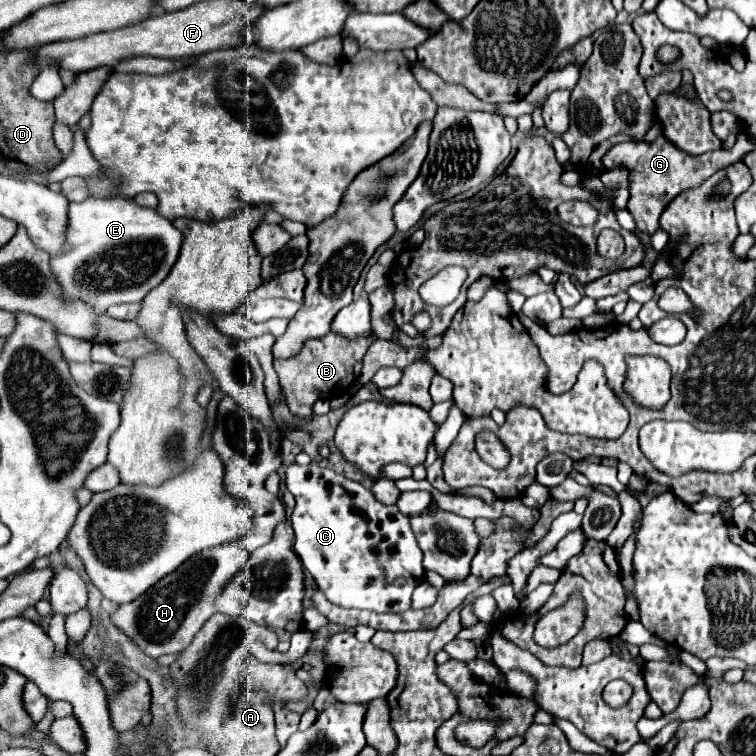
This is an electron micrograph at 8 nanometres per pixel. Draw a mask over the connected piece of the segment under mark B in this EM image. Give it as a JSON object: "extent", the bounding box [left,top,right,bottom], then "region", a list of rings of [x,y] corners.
{"extent":[273,334,375,418],"region":[[[327,334],[319,340],[305,342],[299,356],[289,360],[273,360],[273,368],[279,376],[279,384],[291,408],[291,414],[297,418],[305,418],[311,414],[311,406],[319,398],[335,398],[343,396],[349,386],[353,386],[361,374],[361,360],[375,336],[347,340],[337,334]]]}

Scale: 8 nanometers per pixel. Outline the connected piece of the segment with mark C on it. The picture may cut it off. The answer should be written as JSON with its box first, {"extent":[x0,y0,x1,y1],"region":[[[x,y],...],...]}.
{"extent":[285,464,425,612],"region":[[[289,464],[285,466],[285,486],[287,490],[295,496],[295,510],[291,514],[291,526],[293,526],[293,532],[295,532],[295,550],[303,562],[303,566],[309,570],[309,574],[315,578],[319,590],[327,596],[329,602],[337,604],[337,606],[343,606],[343,608],[361,608],[361,610],[373,610],[373,612],[405,612],[411,608],[411,596],[413,596],[413,590],[417,588],[417,584],[423,580],[425,576],[425,568],[423,568],[423,552],[413,536],[413,530],[411,530],[411,524],[409,524],[409,518],[403,516],[397,506],[387,506],[387,504],[381,504],[373,494],[371,490],[363,488],[361,482],[355,482],[355,480],[349,480],[341,474],[335,474],[331,468],[323,468],[323,466],[317,466],[317,464],[309,464],[309,466],[299,466],[299,464]]]}

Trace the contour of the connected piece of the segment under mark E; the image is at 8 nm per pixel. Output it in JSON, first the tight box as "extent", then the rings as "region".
{"extent":[51,198,183,314],"region":[[[125,198],[69,202],[69,228],[65,234],[69,250],[63,256],[51,256],[51,272],[65,290],[65,298],[81,300],[97,314],[105,314],[113,304],[141,302],[145,294],[169,274],[183,238],[181,232],[155,210]]]}

